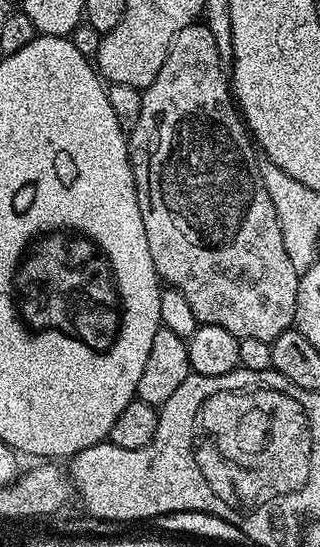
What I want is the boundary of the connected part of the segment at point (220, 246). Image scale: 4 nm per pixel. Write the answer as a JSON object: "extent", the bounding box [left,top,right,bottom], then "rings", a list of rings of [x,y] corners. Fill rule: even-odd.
{"extent":[128,21,300,343],"rings":[[[196,21],[188,28],[180,28],[168,48],[168,56],[164,60],[164,68],[156,72],[156,80],[141,91],[142,107],[140,120],[136,121],[134,130],[128,134],[130,148],[130,167],[134,170],[134,187],[138,193],[140,216],[144,220],[144,236],[148,236],[148,252],[152,252],[154,267],[159,279],[167,287],[176,289],[188,300],[192,312],[203,326],[219,326],[224,332],[232,332],[237,338],[251,338],[272,343],[280,332],[291,329],[296,322],[296,296],[300,275],[292,268],[292,260],[288,260],[288,251],[284,249],[284,236],[280,232],[280,220],[276,220],[276,208],[272,208],[272,199],[268,196],[268,188],[264,188],[264,180],[260,176],[259,155],[255,143],[246,128],[242,115],[235,103],[232,93],[232,82],[228,70],[221,66],[219,53],[216,50],[215,37],[207,26]]]}

